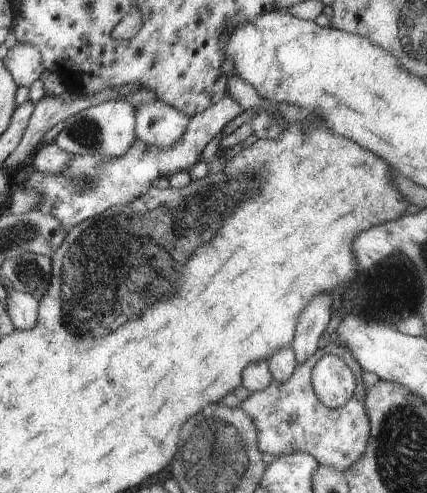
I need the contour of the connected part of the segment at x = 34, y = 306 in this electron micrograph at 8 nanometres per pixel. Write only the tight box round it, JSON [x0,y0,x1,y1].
[6,290,40,330]

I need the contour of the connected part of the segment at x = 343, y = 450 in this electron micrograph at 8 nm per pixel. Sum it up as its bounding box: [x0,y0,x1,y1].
[240,343,371,471]

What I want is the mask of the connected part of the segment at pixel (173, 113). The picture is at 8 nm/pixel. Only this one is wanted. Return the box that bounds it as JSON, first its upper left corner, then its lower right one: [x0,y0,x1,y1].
[136,100,192,150]

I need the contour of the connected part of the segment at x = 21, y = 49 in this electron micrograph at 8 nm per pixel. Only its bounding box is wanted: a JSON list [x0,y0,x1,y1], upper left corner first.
[3,42,45,87]

